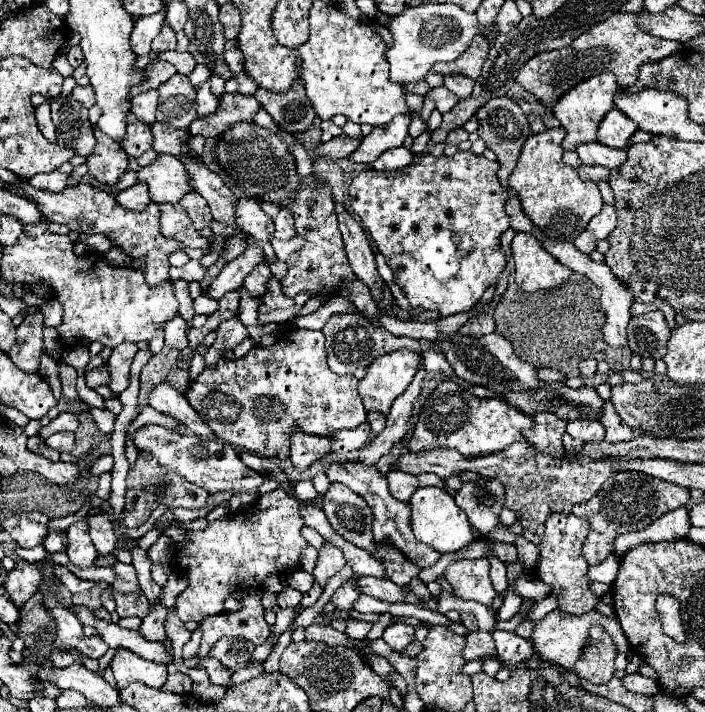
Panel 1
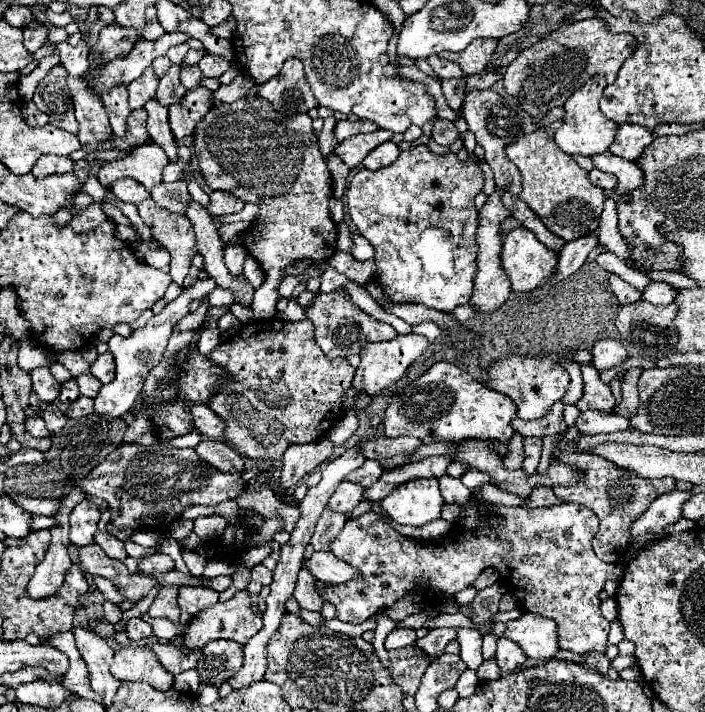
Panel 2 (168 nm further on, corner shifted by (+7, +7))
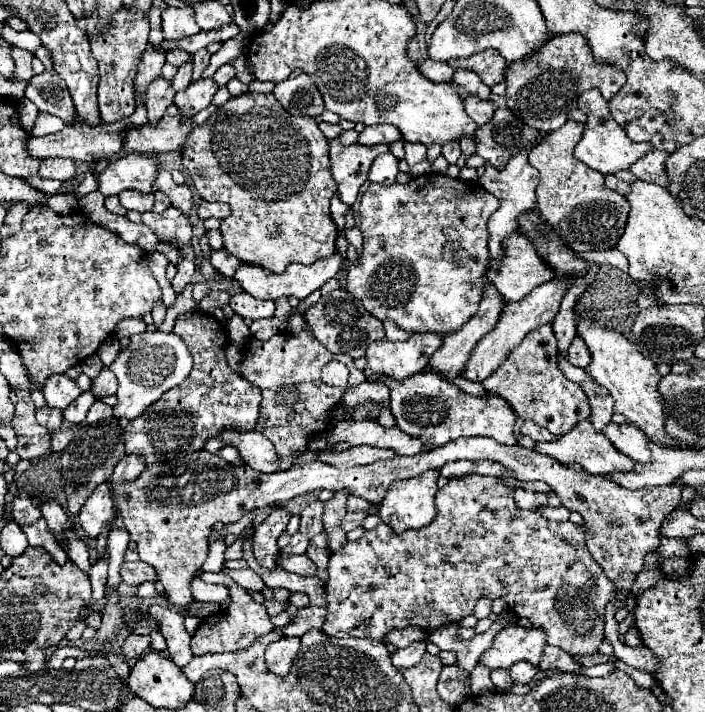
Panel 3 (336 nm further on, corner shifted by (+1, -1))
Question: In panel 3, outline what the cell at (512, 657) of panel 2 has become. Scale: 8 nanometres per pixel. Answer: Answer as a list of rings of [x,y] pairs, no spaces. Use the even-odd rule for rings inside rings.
[[[519,662],[519,664],[513,664],[509,668],[509,674],[511,674],[511,680],[515,684],[529,684],[533,680],[533,676],[537,674],[537,668],[533,664],[527,664],[527,662]]]

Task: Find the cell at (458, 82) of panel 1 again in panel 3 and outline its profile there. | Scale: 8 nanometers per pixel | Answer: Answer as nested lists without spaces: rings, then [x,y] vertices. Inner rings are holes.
[[[429,58],[419,64],[419,70],[425,78],[433,82],[451,82],[451,76],[455,74],[455,70],[447,62],[435,62]]]

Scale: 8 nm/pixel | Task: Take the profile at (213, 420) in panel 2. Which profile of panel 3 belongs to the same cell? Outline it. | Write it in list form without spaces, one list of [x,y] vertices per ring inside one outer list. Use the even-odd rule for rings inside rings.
[[[221,432],[217,436],[227,446],[239,450],[243,462],[257,472],[275,472],[279,470],[279,460],[273,444],[263,438],[259,432]]]

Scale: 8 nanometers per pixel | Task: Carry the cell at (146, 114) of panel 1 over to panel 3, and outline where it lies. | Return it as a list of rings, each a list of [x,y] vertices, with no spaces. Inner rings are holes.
[[[147,46],[147,50],[141,56],[139,68],[137,68],[137,78],[135,78],[135,100],[145,102],[147,98],[147,88],[151,80],[161,76],[161,68],[165,64],[165,54],[157,50],[157,46]]]

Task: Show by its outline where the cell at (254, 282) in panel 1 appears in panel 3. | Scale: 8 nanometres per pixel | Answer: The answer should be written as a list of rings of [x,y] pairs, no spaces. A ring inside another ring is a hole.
[[[221,248],[221,250],[211,250],[211,264],[213,264],[223,276],[233,278],[235,272],[237,272],[237,268],[239,268],[239,264],[241,264],[241,260],[235,258],[235,256],[231,256],[225,248]]]

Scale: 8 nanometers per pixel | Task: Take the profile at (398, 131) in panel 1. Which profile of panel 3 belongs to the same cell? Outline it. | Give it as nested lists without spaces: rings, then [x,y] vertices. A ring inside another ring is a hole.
[[[331,140],[331,150],[329,150],[331,172],[333,172],[333,178],[337,182],[339,196],[345,204],[355,202],[359,188],[367,180],[367,172],[371,168],[371,162],[383,152],[389,152],[387,144],[339,146],[339,142]]]

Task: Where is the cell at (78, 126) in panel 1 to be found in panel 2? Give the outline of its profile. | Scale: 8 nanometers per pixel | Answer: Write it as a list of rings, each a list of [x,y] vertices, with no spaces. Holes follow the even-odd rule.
[[[61,64],[53,66],[49,74],[39,82],[33,102],[41,112],[49,114],[53,126],[77,134],[77,120],[73,114],[73,102],[65,84],[65,76],[67,70]]]

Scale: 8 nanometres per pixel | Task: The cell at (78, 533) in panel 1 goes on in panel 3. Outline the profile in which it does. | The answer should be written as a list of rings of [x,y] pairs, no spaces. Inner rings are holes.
[[[99,484],[99,488],[87,498],[79,512],[79,524],[87,538],[95,540],[103,526],[107,526],[115,516],[109,484]]]

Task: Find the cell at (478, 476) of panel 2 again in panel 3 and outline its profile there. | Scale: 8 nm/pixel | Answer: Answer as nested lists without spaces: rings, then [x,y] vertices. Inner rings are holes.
[[[513,488],[513,496],[515,496],[515,504],[519,504],[519,508],[525,508],[525,510],[535,510],[547,504],[545,494],[537,494],[523,488]]]

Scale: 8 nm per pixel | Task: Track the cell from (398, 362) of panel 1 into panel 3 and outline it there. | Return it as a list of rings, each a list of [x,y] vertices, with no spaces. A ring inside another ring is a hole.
[[[433,332],[415,334],[405,342],[373,342],[367,348],[367,380],[387,376],[393,380],[405,380],[421,372],[435,350],[441,346],[441,336]]]

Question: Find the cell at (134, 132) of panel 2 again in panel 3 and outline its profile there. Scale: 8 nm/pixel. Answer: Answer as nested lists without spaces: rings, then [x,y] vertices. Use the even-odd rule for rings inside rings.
[[[137,104],[137,110],[125,118],[119,120],[115,124],[101,124],[97,128],[91,126],[67,126],[57,134],[49,134],[49,136],[41,136],[35,138],[31,136],[31,140],[27,142],[27,150],[31,156],[35,158],[51,158],[51,156],[61,156],[61,158],[71,158],[71,160],[81,160],[81,162],[93,162],[93,160],[101,160],[101,158],[113,158],[117,154],[123,152],[123,136],[127,134],[127,130],[131,128],[141,128],[147,124],[147,110],[143,104]]]

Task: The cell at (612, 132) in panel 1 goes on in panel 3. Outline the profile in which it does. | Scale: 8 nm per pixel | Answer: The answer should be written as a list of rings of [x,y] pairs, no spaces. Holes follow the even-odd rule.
[[[653,148],[651,152],[647,152],[647,156],[641,156],[637,160],[637,164],[633,164],[629,168],[629,172],[633,176],[637,176],[639,180],[665,186],[669,182],[667,174],[665,174],[665,160],[667,160],[667,156],[669,156],[667,152],[661,152],[661,150]]]

